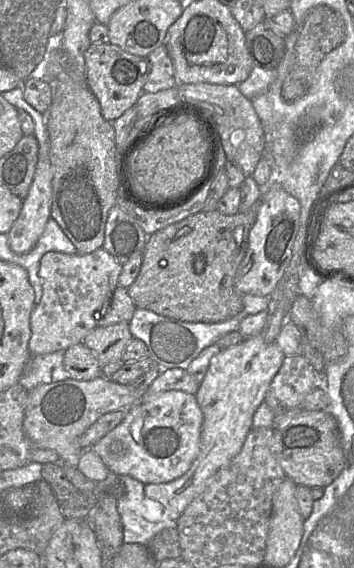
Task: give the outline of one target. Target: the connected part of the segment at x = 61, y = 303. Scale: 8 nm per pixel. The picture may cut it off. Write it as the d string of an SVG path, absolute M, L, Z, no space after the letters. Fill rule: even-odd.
M103 247L89 254L44 254L39 262L43 294L30 317L31 355L65 351L72 345L83 343L85 336L98 326L97 313L105 315L121 270L122 265Z

